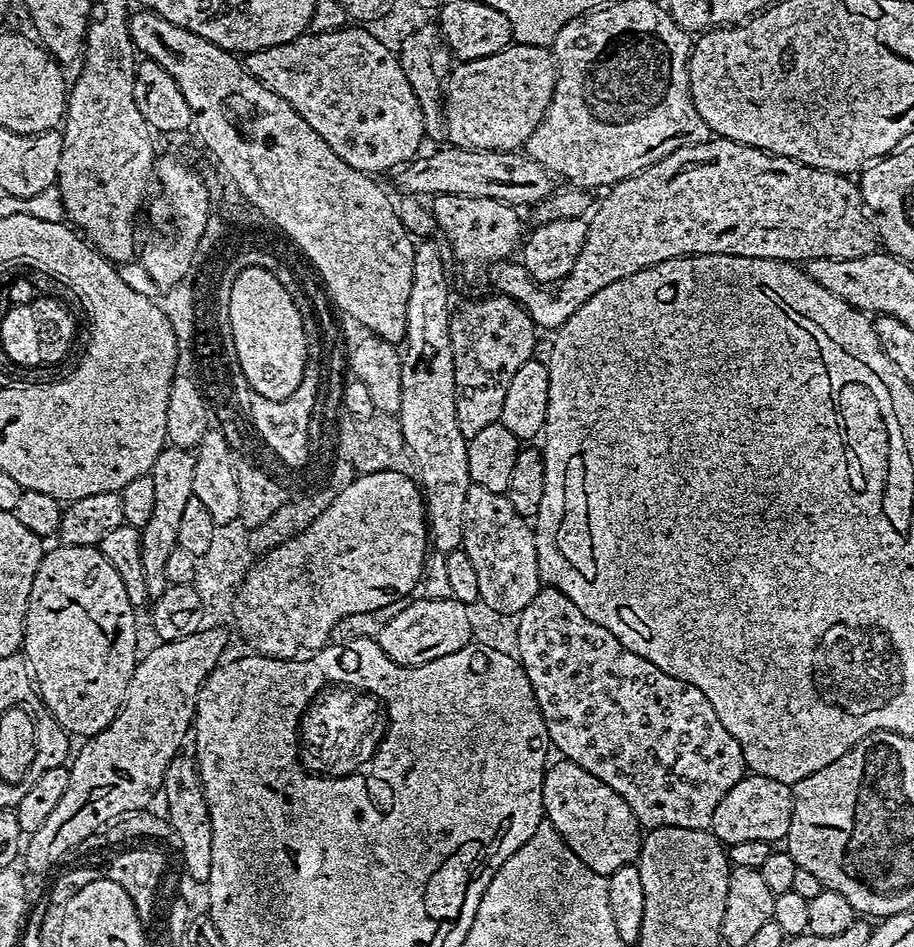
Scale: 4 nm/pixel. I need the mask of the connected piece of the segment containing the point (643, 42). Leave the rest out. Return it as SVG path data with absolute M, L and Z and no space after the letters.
M628 28L614 36L610 36L602 48L584 64L584 72L580 74L580 90L584 90L586 96L586 108L592 110L592 118L600 124L608 126L624 126L630 122L636 122L650 114L666 96L670 86L670 74L672 74L672 52L668 48L668 42L662 34L662 28L646 30L646 28Z

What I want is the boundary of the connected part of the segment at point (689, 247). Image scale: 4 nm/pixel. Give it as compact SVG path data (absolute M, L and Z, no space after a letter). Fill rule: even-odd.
M725 136L701 138L669 151L635 176L611 185L607 192L608 197L601 204L599 201L591 213L586 242L582 242L578 262L574 262L572 271L573 277L585 276L588 282L642 270L660 260L685 254L725 252L731 256L807 262L826 256L858 258L873 251L878 244L873 221L864 207L855 179Z

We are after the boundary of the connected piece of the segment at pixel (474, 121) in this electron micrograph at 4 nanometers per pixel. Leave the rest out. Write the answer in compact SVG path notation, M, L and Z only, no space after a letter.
M513 42L496 54L486 58L474 58L457 63L449 71L442 89L444 109L444 136L449 145L458 148L481 148L482 150L502 150L510 152L523 149L524 144L534 134L538 122L546 114L556 88L556 62L547 47L539 48L536 42Z

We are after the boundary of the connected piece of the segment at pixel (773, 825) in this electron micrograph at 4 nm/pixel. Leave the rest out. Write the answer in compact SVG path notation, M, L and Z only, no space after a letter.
M752 778L745 782L718 810L711 835L729 854L739 854L750 846L780 846L792 829L792 798L789 789L771 780Z

